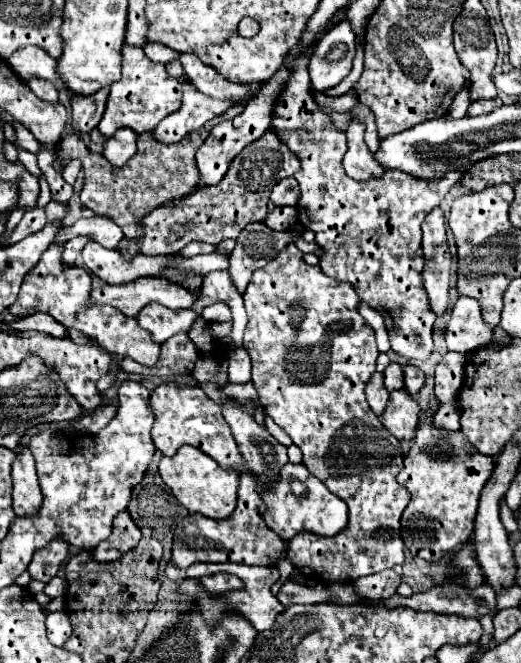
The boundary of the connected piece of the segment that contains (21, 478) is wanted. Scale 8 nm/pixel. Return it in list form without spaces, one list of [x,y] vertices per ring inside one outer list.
[[[28,448],[18,450],[18,456],[12,464],[12,482],[14,482],[12,508],[16,516],[36,514],[36,510],[40,510],[42,494],[34,468],[34,458]]]

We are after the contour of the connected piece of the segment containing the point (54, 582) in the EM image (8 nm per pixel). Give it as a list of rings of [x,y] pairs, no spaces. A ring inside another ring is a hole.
[[[54,576],[54,578],[46,584],[44,594],[46,594],[46,596],[50,596],[50,598],[58,598],[58,596],[64,596],[64,594],[66,594],[66,590],[68,590],[68,582],[66,582],[64,578]]]

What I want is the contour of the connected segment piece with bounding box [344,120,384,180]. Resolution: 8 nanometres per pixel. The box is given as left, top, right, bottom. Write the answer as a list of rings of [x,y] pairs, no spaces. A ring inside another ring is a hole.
[[[352,120],[346,128],[346,138],[348,138],[348,152],[344,156],[344,170],[348,172],[348,176],[356,180],[382,176],[384,168],[372,158],[372,152],[364,142],[364,124]]]

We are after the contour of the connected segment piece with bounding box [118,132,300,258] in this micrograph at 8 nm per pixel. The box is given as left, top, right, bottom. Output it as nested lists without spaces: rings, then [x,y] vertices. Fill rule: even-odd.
[[[266,132],[232,160],[228,174],[216,186],[200,186],[180,200],[170,200],[158,206],[144,218],[144,240],[136,244],[124,238],[118,244],[118,250],[122,250],[126,258],[132,258],[132,254],[136,252],[152,256],[176,254],[182,246],[194,240],[218,244],[226,238],[236,238],[246,224],[262,222],[266,218],[272,186],[288,176],[294,176],[294,172],[298,170],[300,160],[296,160],[296,154],[292,154],[288,146],[284,146],[284,142],[276,138],[274,132]]]

